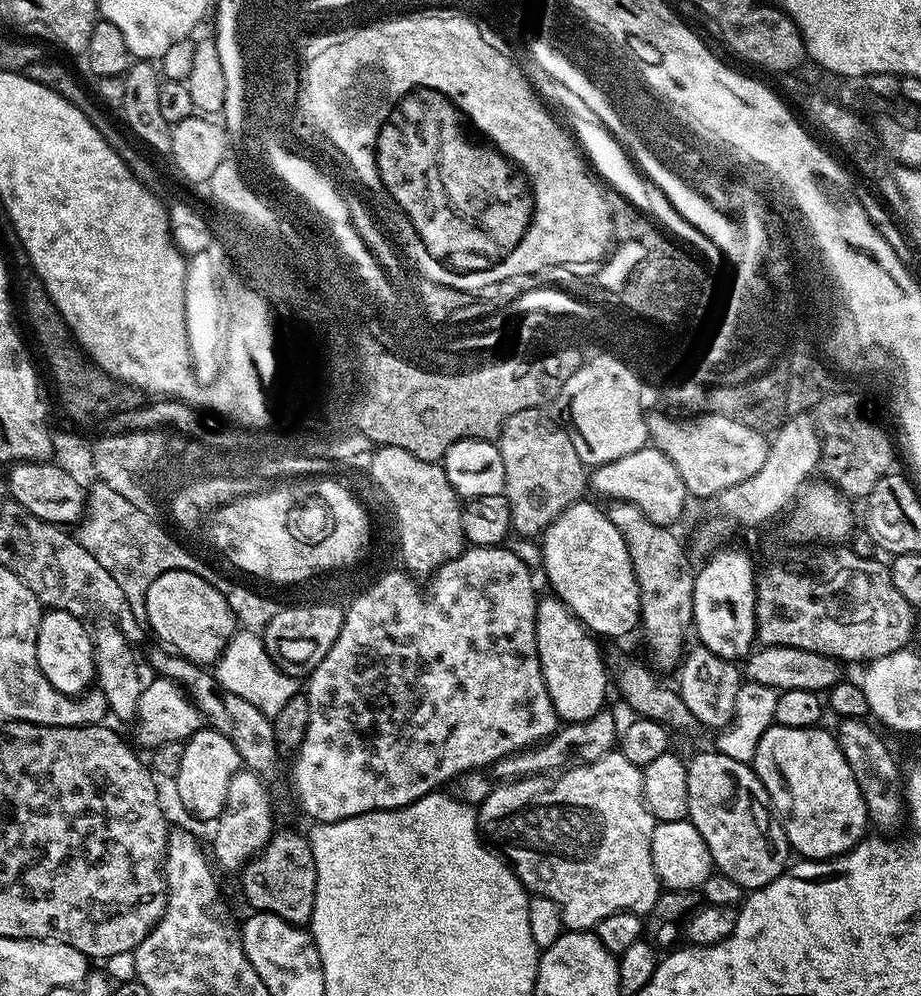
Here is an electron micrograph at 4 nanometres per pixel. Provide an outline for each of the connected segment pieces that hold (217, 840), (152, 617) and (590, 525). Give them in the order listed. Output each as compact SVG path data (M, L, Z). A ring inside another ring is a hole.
M241 767L240 771L234 774L234 778L230 778L230 790L226 790L226 806L220 817L215 820L213 828L216 829L212 832L212 852L210 848L210 856L217 869L225 868L228 872L239 873L248 865L253 856L257 856L268 845L270 838L274 835L272 796L268 793L264 780L265 777L261 773L252 772L245 767Z
M170 570L150 583L146 594L147 627L175 655L192 664L215 665L227 644L238 631L236 616L222 593L198 574L186 570Z
M577 502L569 508L542 533L544 540L544 572L552 583L551 591L559 596L588 631L597 637L628 636L640 628L640 587L630 562L630 554L618 526L610 522L603 507Z

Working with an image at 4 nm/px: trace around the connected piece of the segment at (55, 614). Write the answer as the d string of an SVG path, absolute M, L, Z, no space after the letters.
M57 608L45 611L40 617L36 643L38 666L42 674L46 674L50 686L67 696L78 696L89 691L96 679L92 632L84 624L87 623L81 617Z

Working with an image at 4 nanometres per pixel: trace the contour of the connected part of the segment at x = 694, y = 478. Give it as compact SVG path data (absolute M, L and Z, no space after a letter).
M670 414L672 424L664 424L662 430L656 430L652 440L653 447L658 449L682 474L682 482L686 486L689 497L708 496L715 498L719 492L730 486L738 486L738 482L746 482L762 466L768 457L769 441L756 428L751 428L743 419L738 418L732 424L733 415L722 420L724 424L699 424L695 418L683 420Z

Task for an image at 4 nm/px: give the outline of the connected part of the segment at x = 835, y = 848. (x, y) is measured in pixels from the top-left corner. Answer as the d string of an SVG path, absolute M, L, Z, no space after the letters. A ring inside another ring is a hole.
M774 722L768 727L766 734L762 734L762 742L758 742L758 750L751 763L751 767L756 769L757 778L768 791L768 798L783 827L789 849L805 860L829 860L843 852L850 852L853 846L865 839L870 828L866 802L854 780L853 771L850 770L835 735L829 730L828 732L824 726L799 728Z

